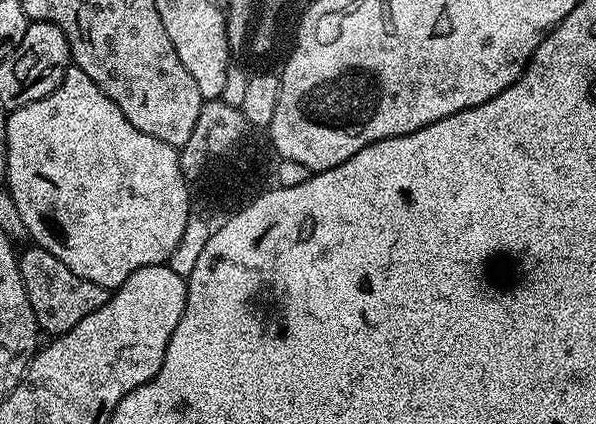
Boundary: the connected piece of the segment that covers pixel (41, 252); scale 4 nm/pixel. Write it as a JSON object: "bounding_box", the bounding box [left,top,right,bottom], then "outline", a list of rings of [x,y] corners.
{"bounding_box":[18,245,111,337],"outline":[[[30,245],[26,252],[21,252],[18,255],[18,268],[32,313],[38,322],[38,330],[45,334],[47,331],[47,336],[57,337],[68,333],[68,329],[80,325],[88,313],[96,313],[96,309],[110,300],[111,292],[104,285],[95,285],[92,281],[84,281],[84,277],[76,277],[76,273],[72,273],[64,261],[52,257],[52,253],[43,247]]]}

